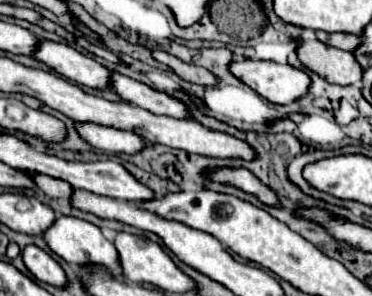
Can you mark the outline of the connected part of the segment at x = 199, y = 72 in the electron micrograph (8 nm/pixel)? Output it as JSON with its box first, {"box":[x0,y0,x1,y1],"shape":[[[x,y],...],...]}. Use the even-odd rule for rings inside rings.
{"box":[151,51,217,85],"shape":[[[151,51],[153,59],[159,61],[159,63],[165,63],[171,71],[175,71],[181,79],[185,81],[191,81],[191,83],[199,83],[199,85],[215,85],[217,83],[217,77],[207,71],[205,67],[199,67],[199,65],[193,65],[193,63],[183,63],[181,59],[165,53],[165,51]]]}

